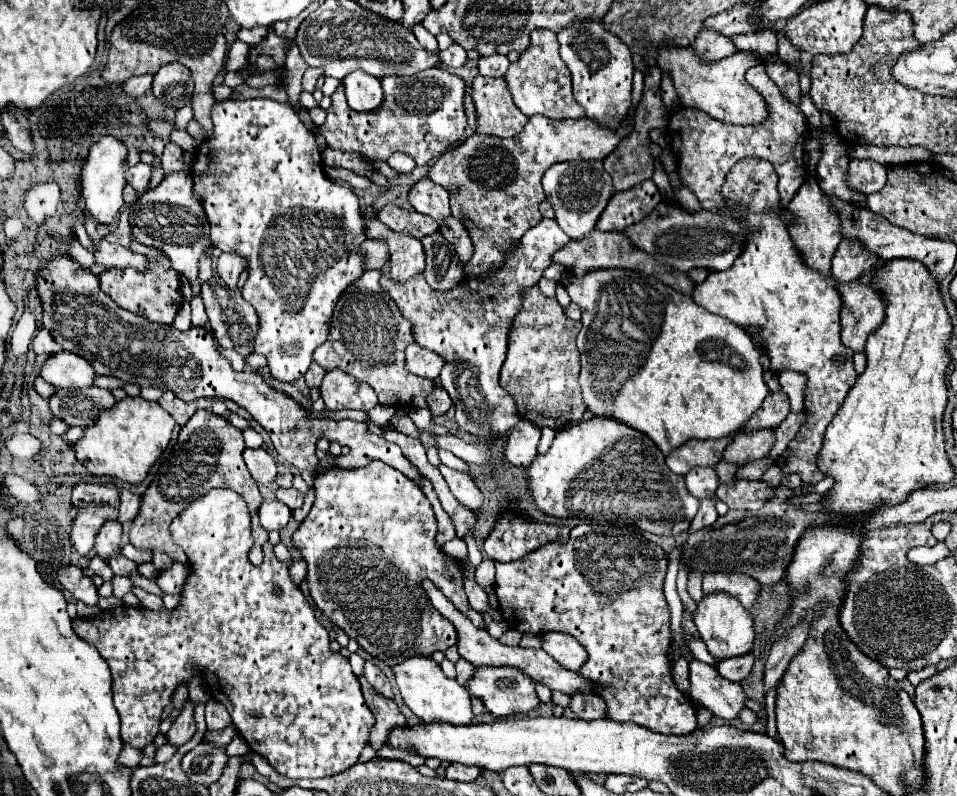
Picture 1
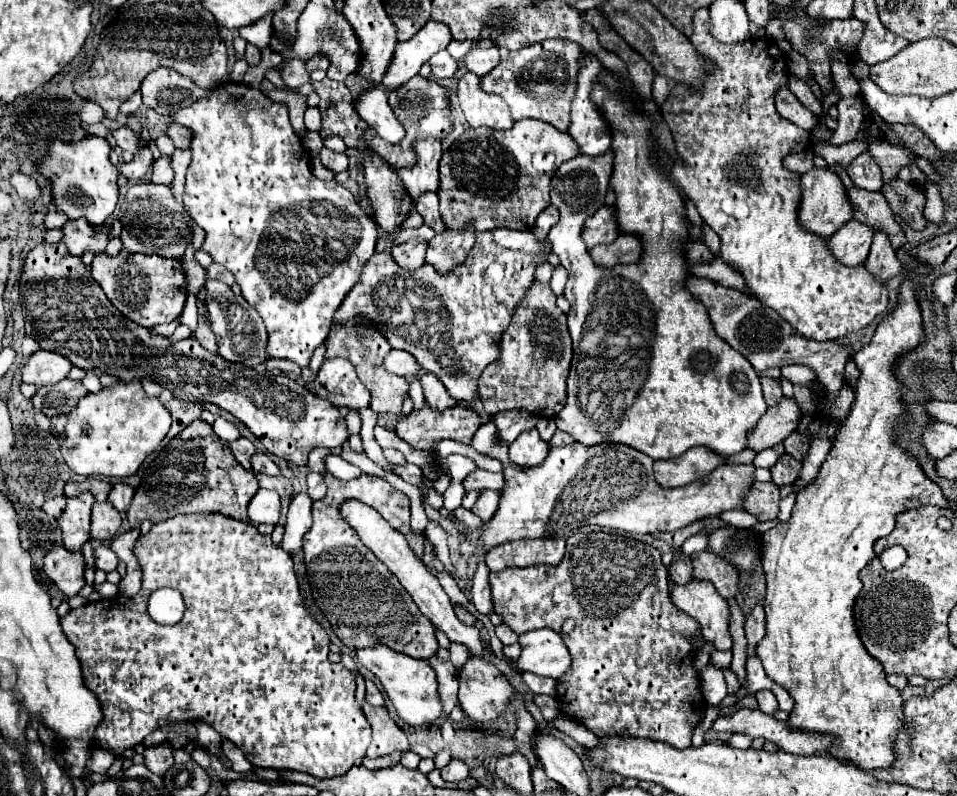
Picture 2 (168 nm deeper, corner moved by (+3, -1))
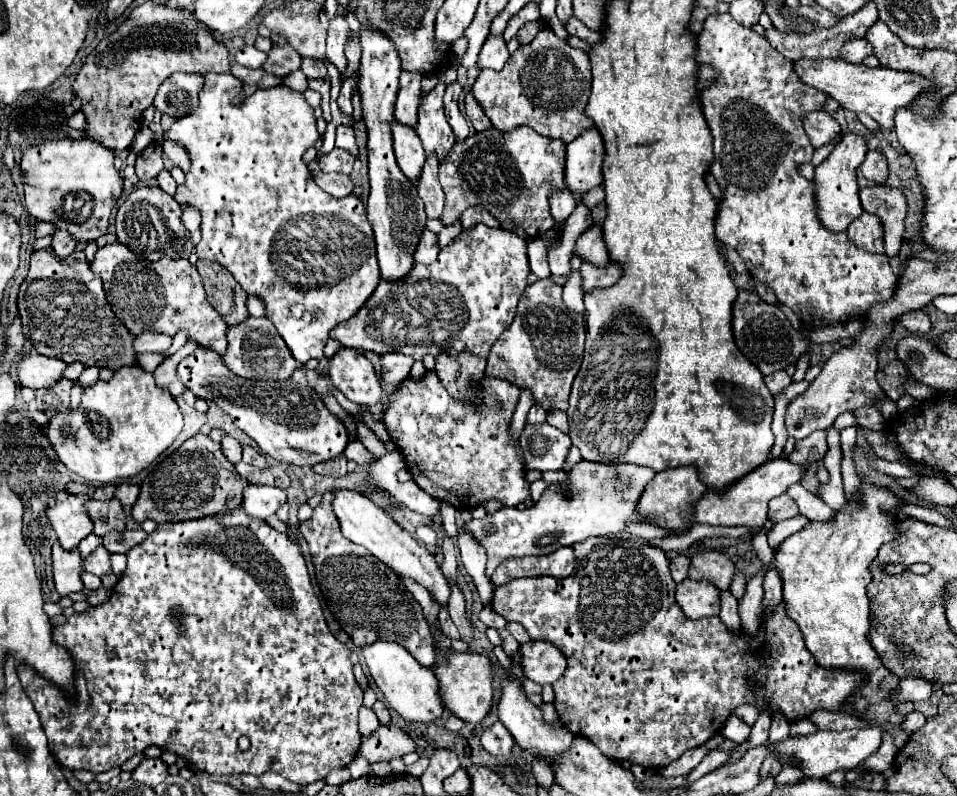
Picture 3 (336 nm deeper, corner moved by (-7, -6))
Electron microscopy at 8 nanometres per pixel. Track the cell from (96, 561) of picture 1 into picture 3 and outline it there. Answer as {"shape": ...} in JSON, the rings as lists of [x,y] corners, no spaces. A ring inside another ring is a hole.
{"shape":[[[90,534],[88,538],[84,538],[82,542],[80,542],[80,552],[82,552],[82,558],[86,558],[90,552],[94,552],[98,546],[102,544],[102,538],[100,536],[96,536],[96,534]]]}

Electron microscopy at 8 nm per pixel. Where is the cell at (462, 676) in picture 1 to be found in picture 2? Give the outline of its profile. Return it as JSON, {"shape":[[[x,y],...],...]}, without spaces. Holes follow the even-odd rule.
{"shape":[[[452,643],[452,647],[450,647],[450,661],[454,663],[454,667],[456,667],[456,669],[460,669],[460,667],[468,661],[468,657],[470,657],[470,653],[466,651],[466,647],[464,647],[464,645]]]}

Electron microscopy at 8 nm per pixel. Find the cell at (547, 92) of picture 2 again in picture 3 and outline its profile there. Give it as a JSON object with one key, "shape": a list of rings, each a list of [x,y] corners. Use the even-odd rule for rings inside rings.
{"shape":[[[544,28],[532,46],[516,50],[500,72],[480,70],[472,94],[496,130],[530,126],[542,136],[558,138],[568,144],[594,126],[594,122],[584,116],[590,86],[592,72],[588,54],[568,46],[568,42],[556,38],[550,28]]]}

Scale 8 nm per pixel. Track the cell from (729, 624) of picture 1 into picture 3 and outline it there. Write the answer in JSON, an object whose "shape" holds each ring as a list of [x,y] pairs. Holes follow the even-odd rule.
{"shape":[[[686,578],[680,582],[676,586],[676,602],[692,620],[708,614],[720,614],[720,590],[704,580]]]}

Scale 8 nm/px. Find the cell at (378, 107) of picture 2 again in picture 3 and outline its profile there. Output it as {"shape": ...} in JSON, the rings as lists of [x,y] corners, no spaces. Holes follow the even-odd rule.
{"shape":[[[394,122],[392,134],[394,134],[394,154],[396,154],[398,168],[406,174],[408,180],[418,184],[418,174],[424,166],[426,154],[416,130]]]}

